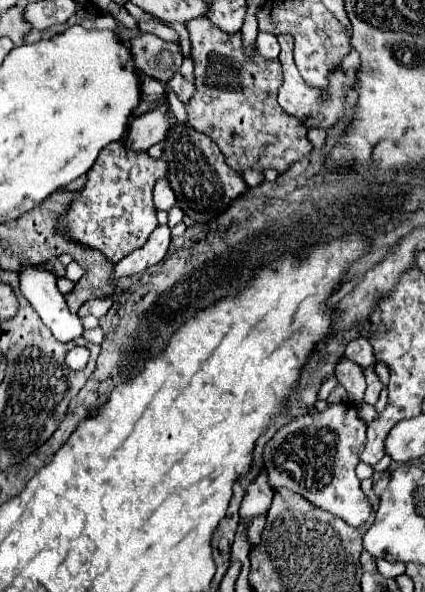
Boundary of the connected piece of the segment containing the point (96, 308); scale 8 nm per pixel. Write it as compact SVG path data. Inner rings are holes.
M107 296L107 298L89 300L89 302L85 302L85 304L79 308L79 318L87 316L87 314L93 314L93 316L101 318L101 316L105 316L105 314L107 314L107 310L111 308L111 304L113 304L113 300L111 300L109 296Z

